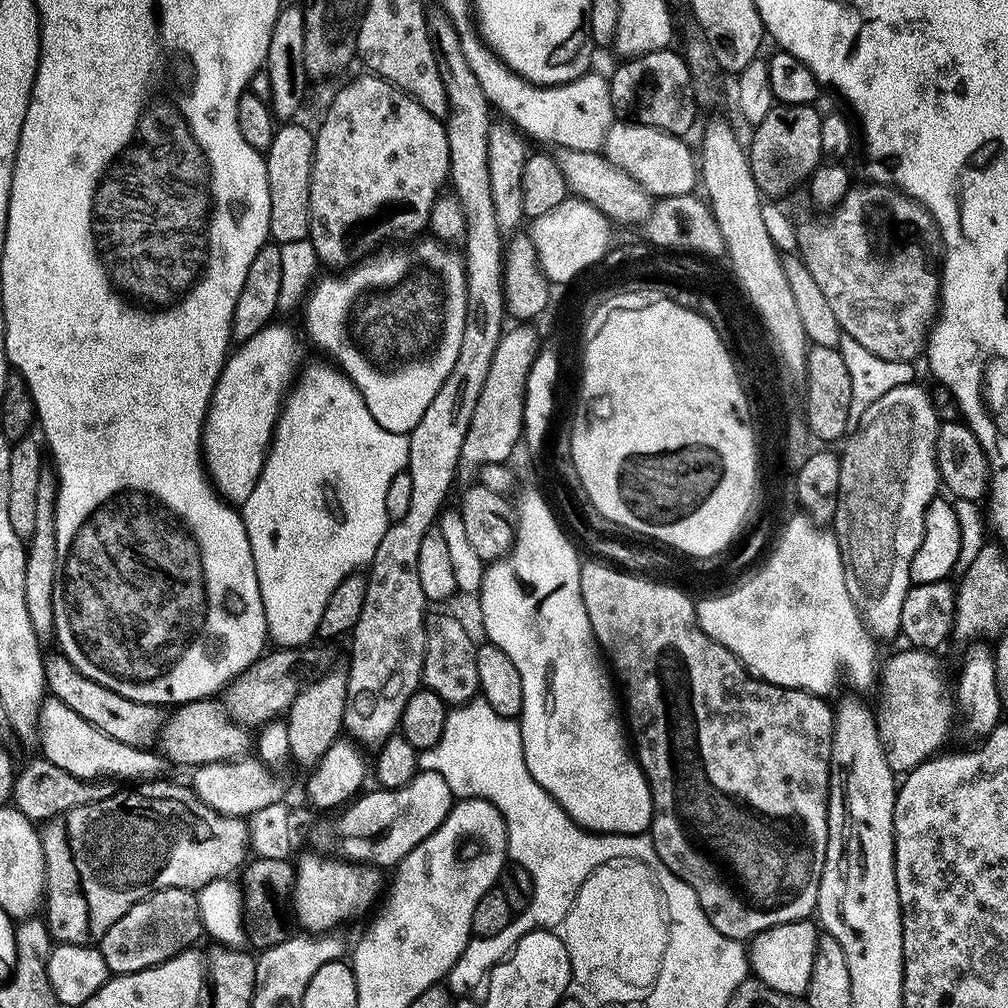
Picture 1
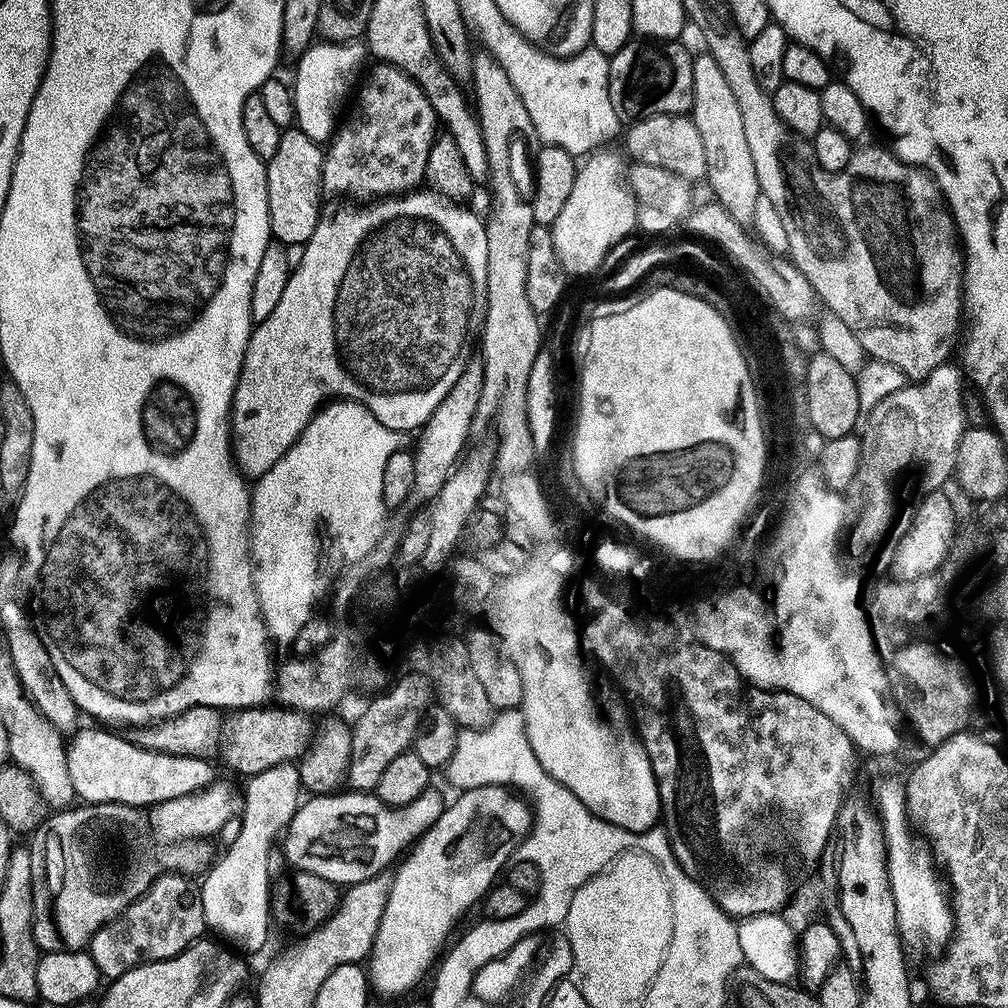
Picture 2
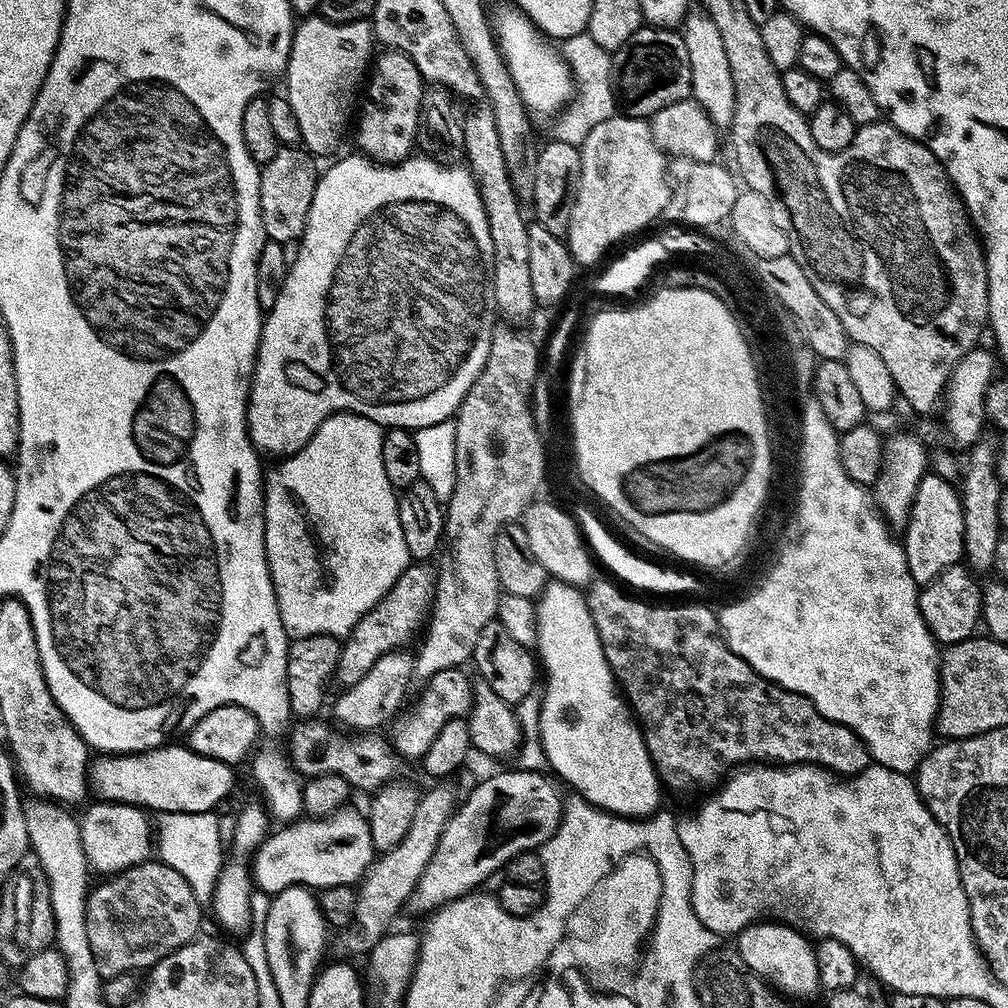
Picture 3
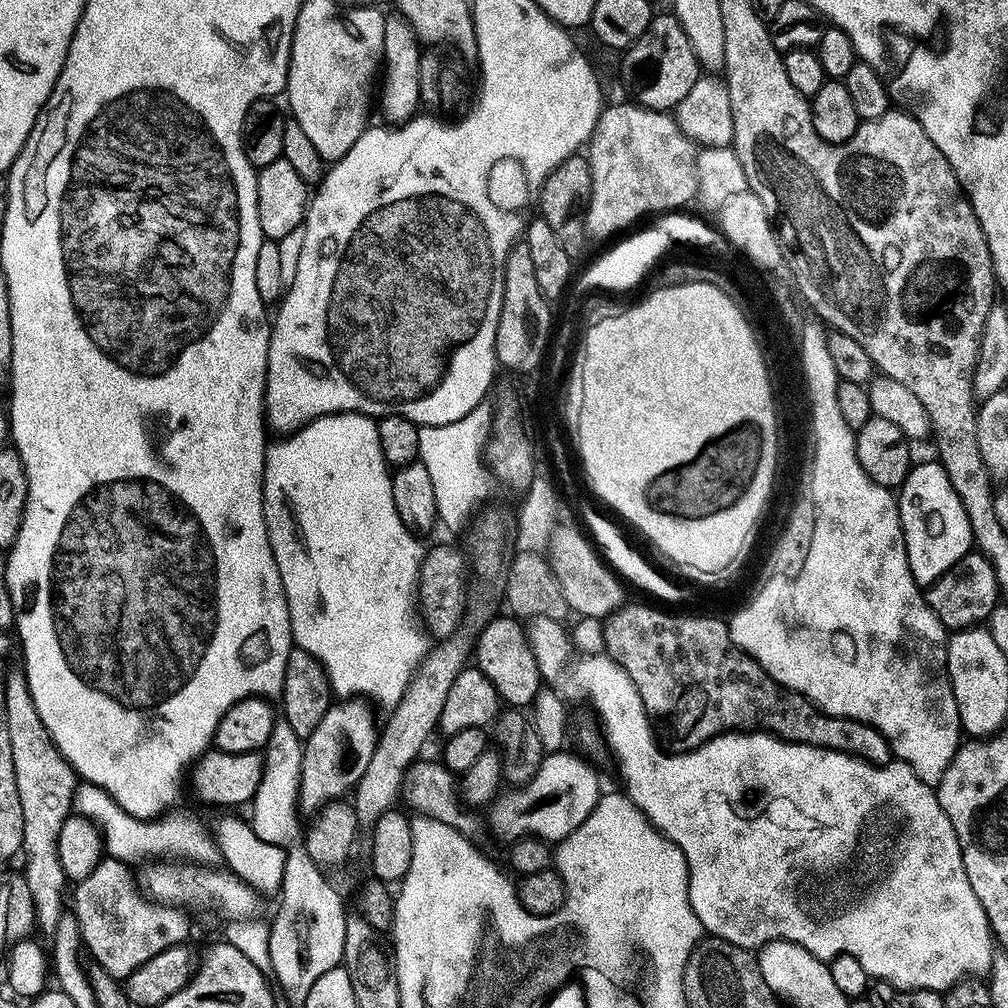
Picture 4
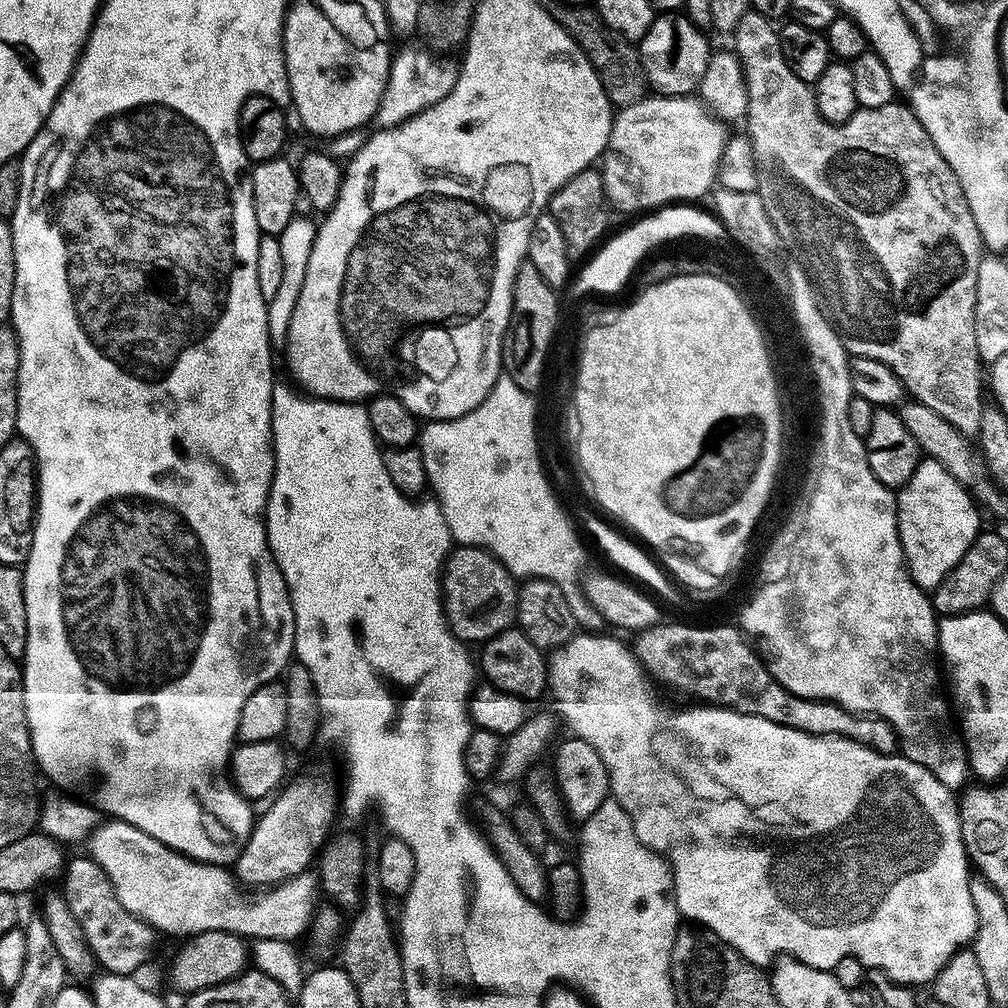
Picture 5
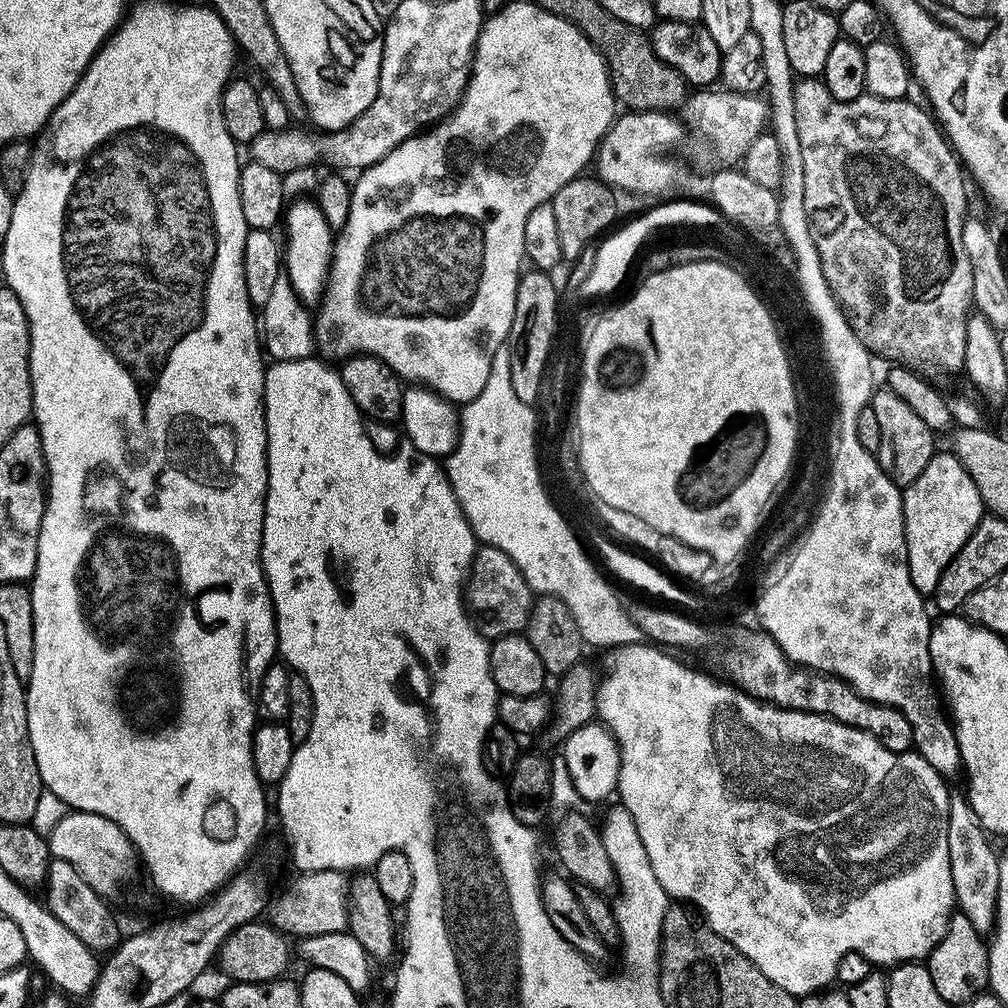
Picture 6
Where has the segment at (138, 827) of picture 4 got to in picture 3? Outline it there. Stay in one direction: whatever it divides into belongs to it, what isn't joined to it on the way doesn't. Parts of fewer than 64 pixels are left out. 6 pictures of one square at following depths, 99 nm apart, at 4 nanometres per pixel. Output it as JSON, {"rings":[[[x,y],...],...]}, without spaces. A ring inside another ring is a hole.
{"rings":[[[213,811],[165,812],[156,822],[156,852],[161,863],[186,878],[202,906],[213,898],[216,883],[226,864],[226,844],[222,842],[222,828],[216,815]]]}

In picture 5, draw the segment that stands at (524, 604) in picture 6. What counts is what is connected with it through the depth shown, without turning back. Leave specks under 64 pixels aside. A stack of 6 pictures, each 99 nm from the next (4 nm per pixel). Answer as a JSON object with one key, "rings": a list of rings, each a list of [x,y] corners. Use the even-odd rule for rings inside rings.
{"rings":[[[456,546],[448,553],[442,573],[444,617],[448,620],[448,628],[459,640],[476,646],[513,627],[517,591],[517,581],[502,561],[486,549]]]}

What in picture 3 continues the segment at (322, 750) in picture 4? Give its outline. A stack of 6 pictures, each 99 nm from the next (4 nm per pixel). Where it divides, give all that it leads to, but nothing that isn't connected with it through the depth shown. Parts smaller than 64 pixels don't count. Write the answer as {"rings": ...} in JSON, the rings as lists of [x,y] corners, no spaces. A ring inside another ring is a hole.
{"rings":[[[408,650],[387,652],[378,658],[378,662],[374,662],[374,666],[370,666],[370,670],[366,670],[366,674],[362,674],[362,678],[358,678],[356,684],[343,689],[344,693],[336,700],[336,716],[341,720],[339,723],[345,729],[360,734],[380,730],[384,723],[385,727],[401,711],[400,703],[408,692],[408,683],[413,683],[413,680],[413,653],[408,653]]]}

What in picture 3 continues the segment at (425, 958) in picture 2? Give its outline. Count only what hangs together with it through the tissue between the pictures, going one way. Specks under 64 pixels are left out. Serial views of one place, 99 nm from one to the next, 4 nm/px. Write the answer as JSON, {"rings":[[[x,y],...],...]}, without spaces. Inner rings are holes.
{"rings":[[[496,772],[485,778],[481,784],[472,788],[468,797],[459,801],[458,807],[446,822],[442,838],[438,842],[435,854],[430,858],[422,878],[412,894],[411,903],[420,908],[435,910],[459,896],[469,895],[487,876],[503,869],[508,861],[520,852],[531,852],[539,849],[558,830],[560,820],[564,817],[565,797],[560,796],[561,785],[551,775],[544,772]]]}

